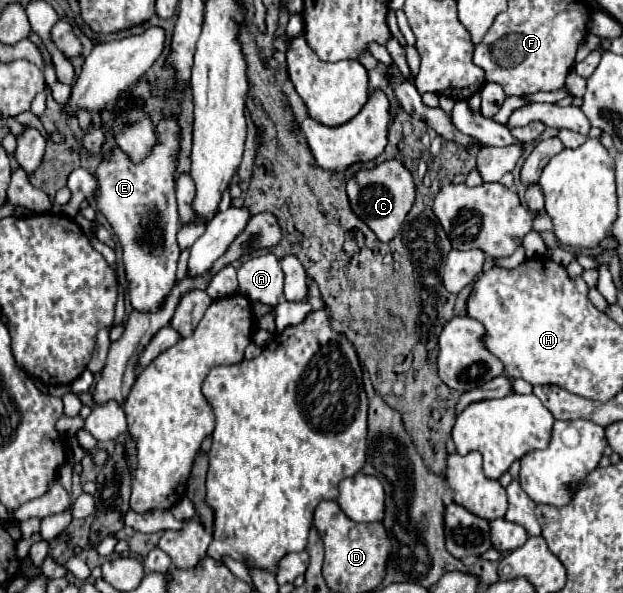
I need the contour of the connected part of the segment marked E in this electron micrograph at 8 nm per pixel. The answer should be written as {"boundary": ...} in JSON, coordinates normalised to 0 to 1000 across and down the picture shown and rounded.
{"boundary":[[[260,196],[254,236],[244,256],[228,273],[212,273],[189,246],[154,283],[154,351],[170,364],[196,415],[196,449],[205,476],[209,513],[218,526],[250,526],[260,519],[283,472],[283,445],[289,418],[283,395],[289,364],[279,331],[279,287],[289,253],[289,209],[283,196]]]}

